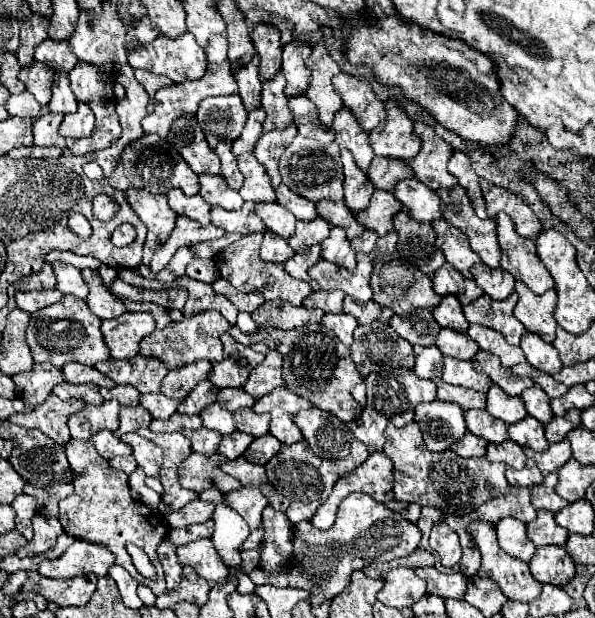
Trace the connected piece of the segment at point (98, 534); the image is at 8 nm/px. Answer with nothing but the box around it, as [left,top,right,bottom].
[58,439,168,597]

